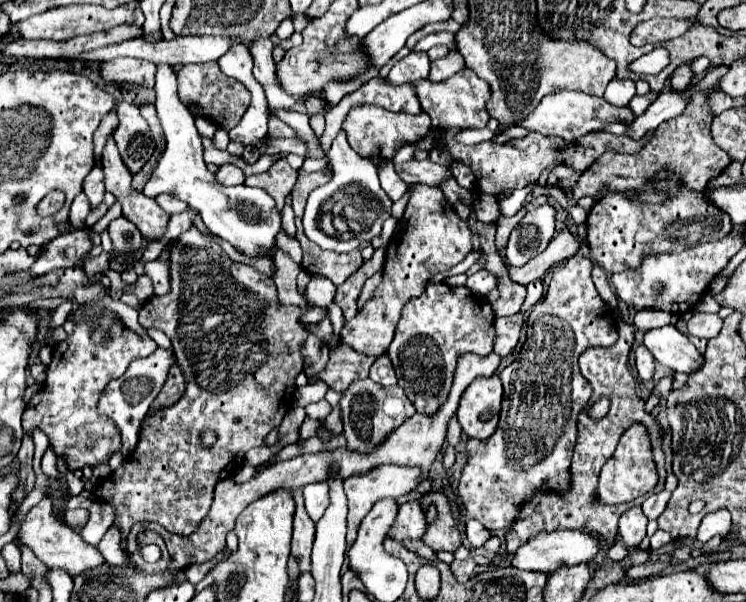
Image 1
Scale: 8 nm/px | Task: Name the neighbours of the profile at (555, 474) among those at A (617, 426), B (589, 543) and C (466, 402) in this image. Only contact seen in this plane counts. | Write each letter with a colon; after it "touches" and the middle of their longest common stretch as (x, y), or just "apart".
A: touches (570, 473)
B: apart
C: touches (498, 417)

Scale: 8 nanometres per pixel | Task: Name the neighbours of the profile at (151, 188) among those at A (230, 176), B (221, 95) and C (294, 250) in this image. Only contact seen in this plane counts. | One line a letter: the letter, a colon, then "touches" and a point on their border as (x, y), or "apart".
A: touches (225, 184)
B: touches (177, 90)
C: touches (276, 236)

